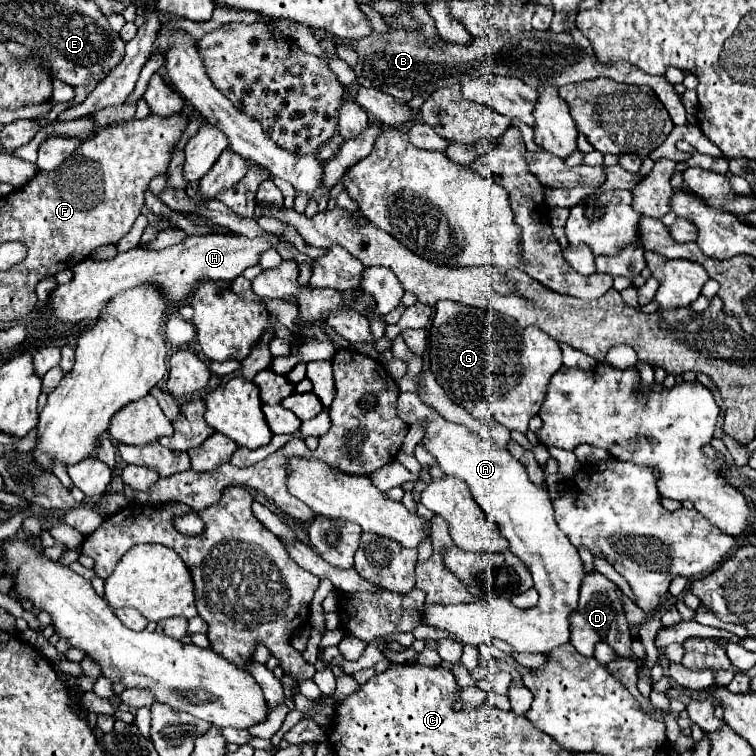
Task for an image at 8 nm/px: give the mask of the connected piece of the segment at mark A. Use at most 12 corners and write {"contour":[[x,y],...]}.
{"contour":[[416,393],[398,415],[468,485],[540,601],[422,605],[460,643],[514,651],[570,641],[584,567],[546,485],[508,449],[442,419]]}

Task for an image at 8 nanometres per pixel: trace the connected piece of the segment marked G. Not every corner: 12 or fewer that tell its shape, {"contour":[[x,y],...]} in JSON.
{"contour":[[436,303],[430,371],[474,419],[526,433],[560,345]]}

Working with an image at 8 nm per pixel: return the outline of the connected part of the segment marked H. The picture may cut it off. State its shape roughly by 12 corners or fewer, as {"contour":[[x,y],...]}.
{"contour":[[274,235],[186,237],[162,251],[86,257],[38,307],[96,319],[118,291],[154,283],[172,303],[234,281]]}

